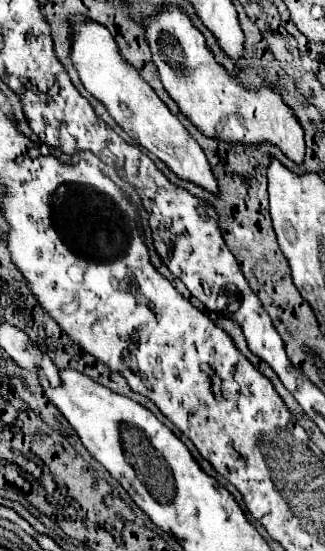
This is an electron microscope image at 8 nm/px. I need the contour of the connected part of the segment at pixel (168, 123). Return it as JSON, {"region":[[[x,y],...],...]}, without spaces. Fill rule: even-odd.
{"region":[[[76,16],[72,22],[72,32],[72,62],[84,88],[104,104],[108,114],[134,142],[160,158],[178,178],[194,182],[196,186],[216,194],[218,180],[206,160],[206,154],[180,124],[180,120],[168,110],[168,106],[156,96],[156,92],[142,80],[138,70],[120,58],[112,34],[104,26],[84,20],[84,16]]]}

